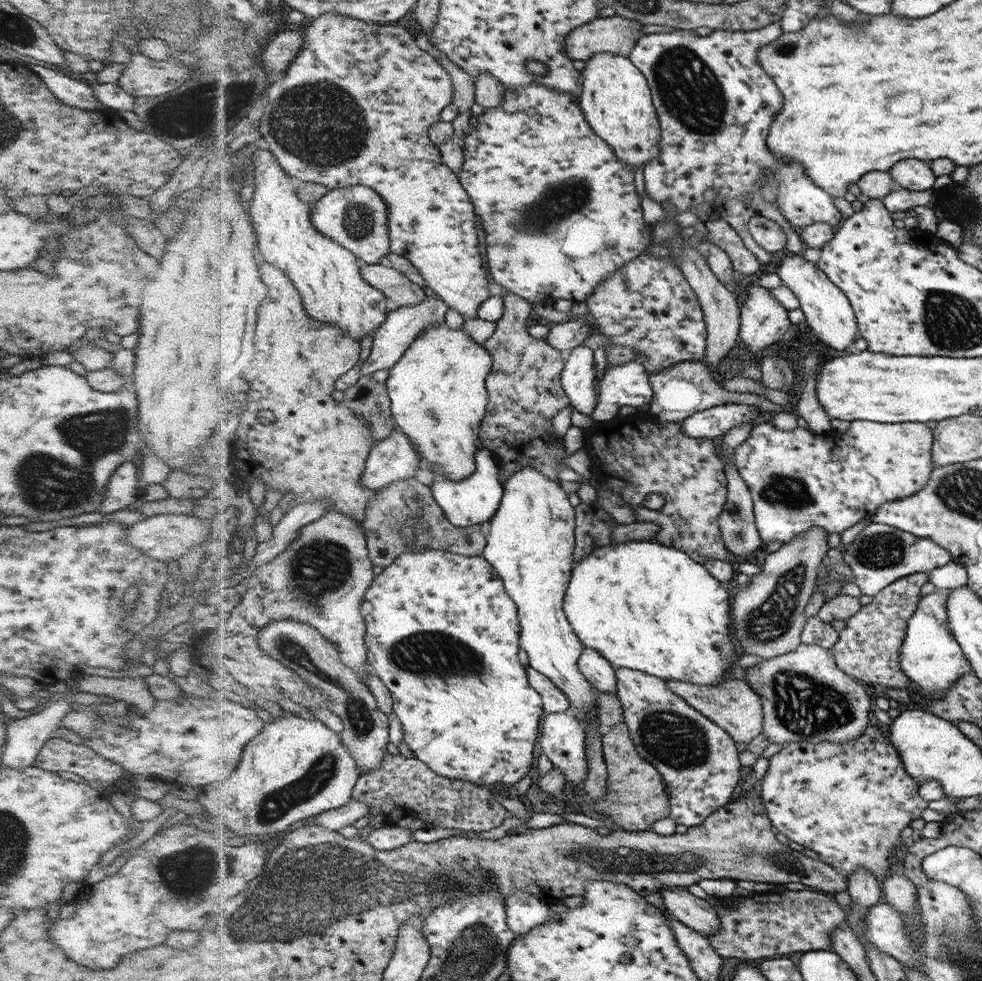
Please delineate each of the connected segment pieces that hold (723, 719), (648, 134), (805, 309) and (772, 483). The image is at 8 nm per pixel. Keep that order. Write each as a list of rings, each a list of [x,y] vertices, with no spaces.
[[[728,678],[717,686],[700,686],[680,680],[667,680],[667,684],[678,696],[683,697],[688,705],[728,731],[736,743],[748,744],[763,732],[762,701],[751,684],[744,679]]]
[[[597,52],[590,60],[586,60],[583,74],[583,90],[579,97],[580,106],[587,116],[588,125],[595,130],[598,137],[611,145],[616,154],[616,159],[630,165],[632,169],[646,166],[661,154],[660,121],[646,77],[632,64],[628,57],[618,56],[611,52]]]
[[[802,254],[784,256],[776,267],[784,286],[787,286],[799,297],[800,310],[806,317],[805,323],[810,326],[816,340],[836,350],[846,350],[858,339],[859,323],[851,307],[850,298],[836,285],[816,263],[804,259]]]
[[[855,420],[851,422],[849,430],[844,434],[840,434],[833,429],[823,434],[812,434],[808,429],[803,427],[796,427],[790,431],[780,431],[774,425],[763,422],[756,425],[750,431],[750,436],[736,446],[734,451],[733,463],[737,466],[738,472],[742,475],[744,482],[749,488],[753,500],[753,513],[755,516],[755,523],[766,548],[778,546],[790,542],[796,535],[807,531],[810,527],[822,527],[827,530],[829,534],[833,532],[842,533],[854,526],[862,518],[868,518],[875,514],[883,504],[894,502],[896,500],[907,499],[909,496],[916,495],[917,492],[923,490],[933,471],[933,443],[934,432],[926,423],[911,422],[911,423],[879,423],[869,420]]]

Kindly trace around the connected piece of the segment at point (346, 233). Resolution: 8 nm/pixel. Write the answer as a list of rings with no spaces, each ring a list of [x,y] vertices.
[[[360,184],[331,190],[313,206],[313,223],[326,237],[343,244],[370,265],[384,262],[392,253],[389,206],[383,196],[369,186]]]

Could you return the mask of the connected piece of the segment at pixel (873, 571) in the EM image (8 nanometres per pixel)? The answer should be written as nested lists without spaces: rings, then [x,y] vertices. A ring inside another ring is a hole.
[[[870,523],[851,542],[843,552],[843,559],[854,572],[854,583],[860,588],[861,595],[876,596],[896,580],[918,572],[930,572],[934,568],[940,568],[952,562],[954,557],[943,545],[936,544],[928,538],[916,536],[915,533],[904,532],[902,529],[894,528],[892,525]]]

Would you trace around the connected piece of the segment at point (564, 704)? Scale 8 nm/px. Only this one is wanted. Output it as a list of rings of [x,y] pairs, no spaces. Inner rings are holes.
[[[528,666],[526,670],[528,670],[528,683],[542,696],[546,713],[562,713],[568,710],[570,706],[565,692],[535,668]]]

